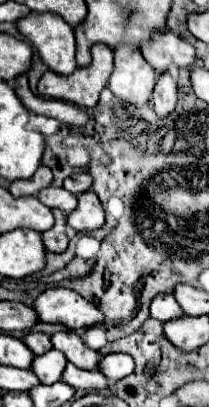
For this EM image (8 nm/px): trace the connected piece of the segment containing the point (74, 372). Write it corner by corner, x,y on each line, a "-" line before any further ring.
71,362
67,364
61,380
73,388
83,388
83,390
101,390
109,384
107,378
97,368
95,370
83,370
83,368
73,366

